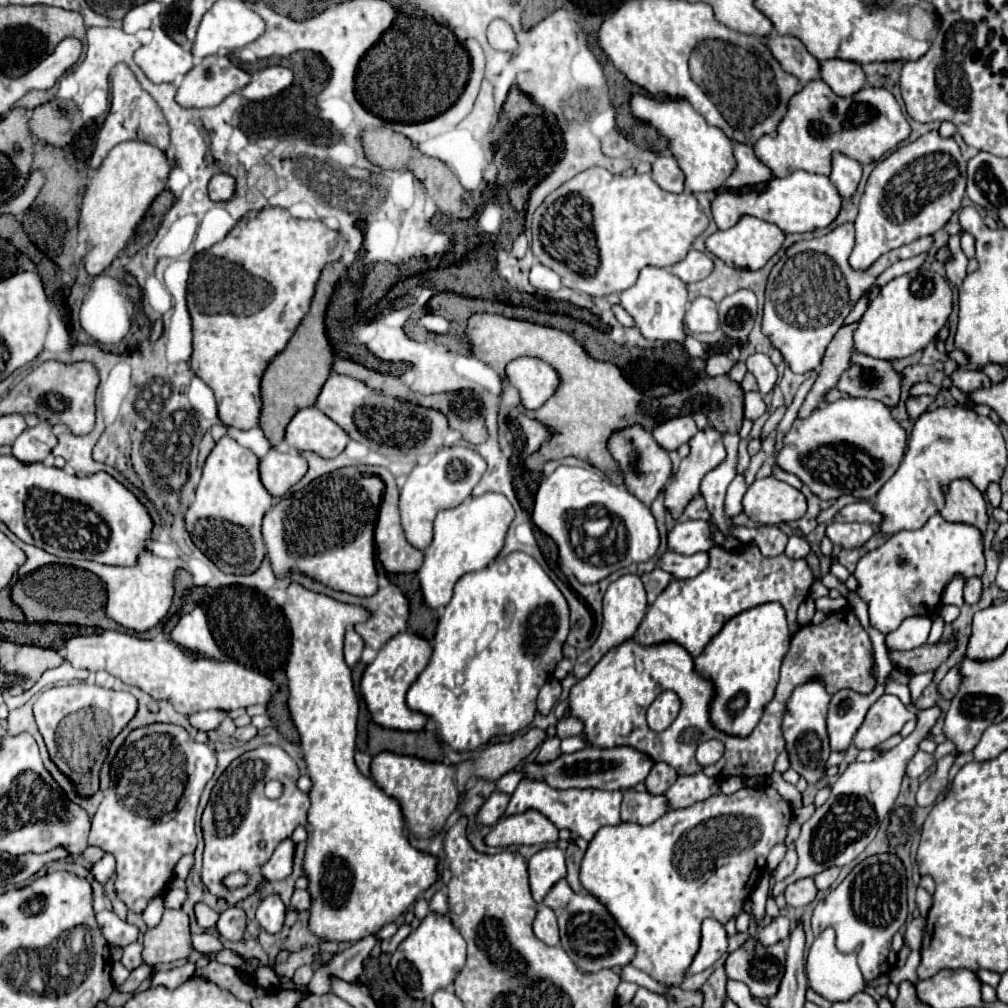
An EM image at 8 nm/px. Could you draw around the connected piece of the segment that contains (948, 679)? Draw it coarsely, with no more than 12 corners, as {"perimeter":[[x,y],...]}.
{"perimeter":[[959,663],[939,683],[945,699],[957,693],[963,675]]}

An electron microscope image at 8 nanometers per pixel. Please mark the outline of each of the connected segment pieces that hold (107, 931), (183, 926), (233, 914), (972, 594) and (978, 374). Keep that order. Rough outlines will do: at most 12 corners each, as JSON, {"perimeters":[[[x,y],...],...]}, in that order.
{"perimeters":[[[113,911],[97,913],[109,943],[127,947],[139,939],[135,925]],[[165,909],[143,935],[147,965],[191,953],[189,915]],[[229,907],[217,921],[217,931],[229,941],[243,941],[247,915]],[[981,579],[965,581],[965,603],[977,603],[981,597]],[[955,369],[951,381],[965,393],[991,387],[983,371]]]}

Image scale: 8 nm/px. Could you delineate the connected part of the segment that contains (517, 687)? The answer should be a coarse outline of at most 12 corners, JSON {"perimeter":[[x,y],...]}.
{"perimeter":[[527,553],[457,581],[407,705],[475,749],[533,721],[567,601]]}

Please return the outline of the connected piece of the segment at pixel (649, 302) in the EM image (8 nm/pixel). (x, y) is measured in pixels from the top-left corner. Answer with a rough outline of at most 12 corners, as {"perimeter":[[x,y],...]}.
{"perimeter":[[643,267],[621,293],[649,341],[681,341],[687,283]]}

